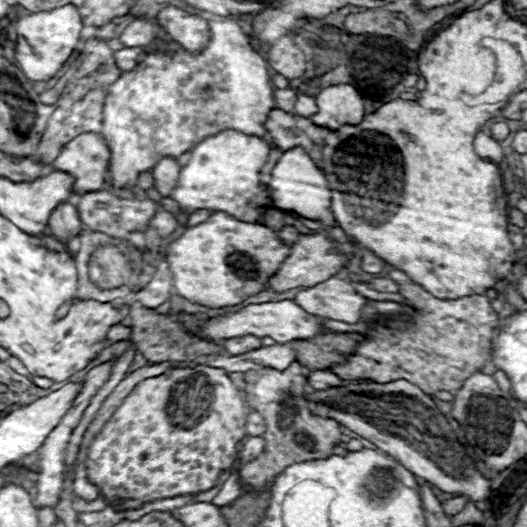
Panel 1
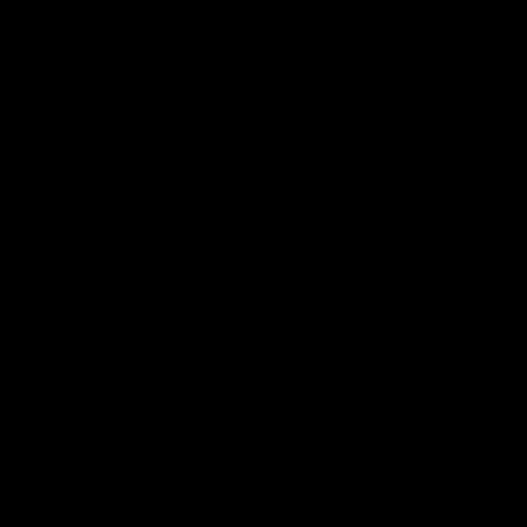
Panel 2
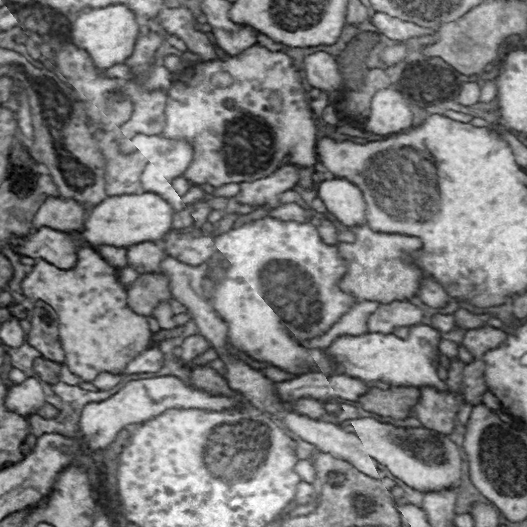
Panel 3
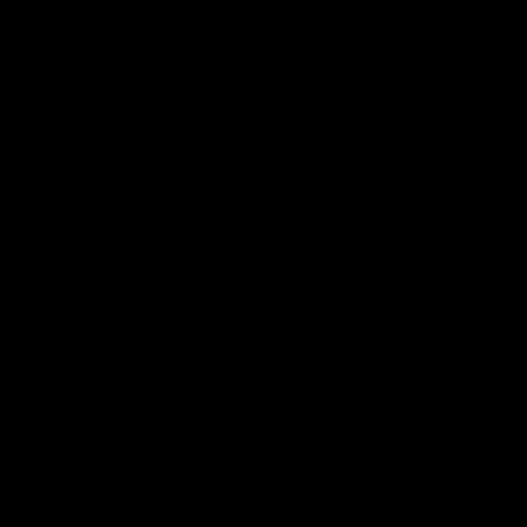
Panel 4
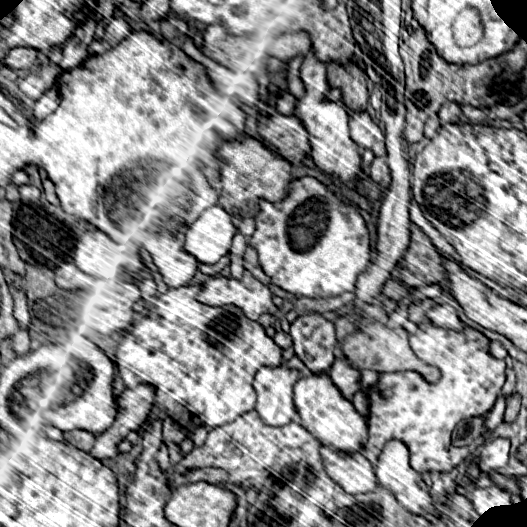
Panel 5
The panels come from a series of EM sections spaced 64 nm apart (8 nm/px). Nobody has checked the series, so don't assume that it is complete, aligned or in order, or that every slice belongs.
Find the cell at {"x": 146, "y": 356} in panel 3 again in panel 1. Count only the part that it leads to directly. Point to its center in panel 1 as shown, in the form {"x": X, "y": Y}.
{"x": 118, "y": 334}

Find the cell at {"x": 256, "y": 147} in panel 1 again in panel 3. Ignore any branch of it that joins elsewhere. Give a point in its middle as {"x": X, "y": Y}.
{"x": 266, "y": 191}

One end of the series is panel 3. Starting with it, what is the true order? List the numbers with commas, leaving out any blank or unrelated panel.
3, 5, 1

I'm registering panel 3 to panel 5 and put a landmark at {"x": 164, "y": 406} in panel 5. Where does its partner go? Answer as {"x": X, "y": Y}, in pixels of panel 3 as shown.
{"x": 215, "y": 63}

